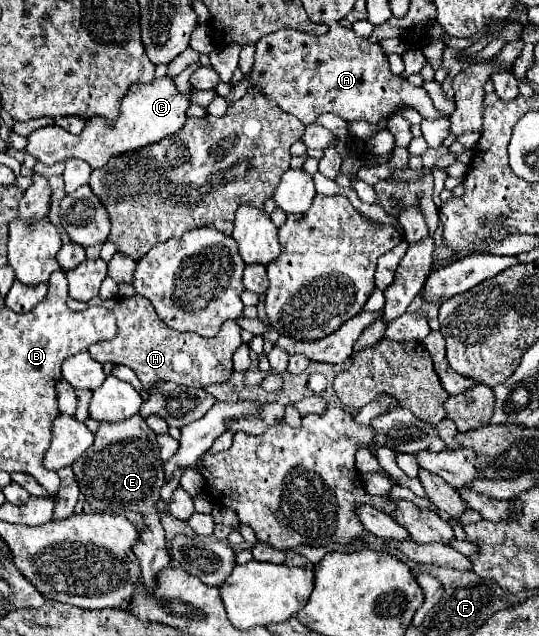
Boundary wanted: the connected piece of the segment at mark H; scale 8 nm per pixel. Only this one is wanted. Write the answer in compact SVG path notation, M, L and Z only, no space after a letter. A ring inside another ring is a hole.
M134 295L130 299L114 297L114 299L100 299L94 297L90 301L76 301L68 299L68 307L72 311L82 311L90 305L104 305L108 307L118 319L118 335L112 341L94 343L88 347L88 353L98 363L112 363L112 365L126 365L130 367L136 377L140 379L144 389L150 389L156 381L174 381L186 387L208 387L212 383L226 383L232 375L232 353L242 345L240 327L234 321L226 321L220 333L212 339L198 337L194 333L178 333L164 325L158 317L154 305L142 297Z

